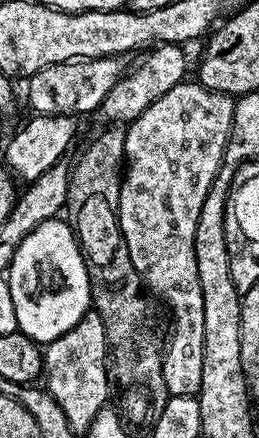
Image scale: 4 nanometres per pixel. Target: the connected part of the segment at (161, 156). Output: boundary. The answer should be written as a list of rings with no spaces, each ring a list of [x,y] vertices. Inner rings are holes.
[[[181,82],[174,86],[174,90],[166,90],[158,102],[154,102],[149,108],[134,121],[131,121],[126,128],[126,146],[124,147],[124,158],[126,167],[122,173],[122,183],[120,186],[120,203],[118,205],[118,219],[120,221],[120,232],[124,236],[124,245],[128,251],[128,263],[137,277],[156,296],[161,296],[166,303],[172,307],[172,329],[168,332],[168,345],[163,345],[162,359],[158,364],[158,375],[164,381],[164,391],[171,396],[194,396],[199,397],[202,386],[202,342],[204,341],[204,331],[202,330],[202,286],[198,282],[198,266],[194,258],[194,234],[198,230],[198,214],[202,214],[202,202],[206,202],[206,194],[218,174],[220,164],[224,160],[224,147],[230,134],[230,126],[234,118],[234,106],[236,100],[226,95],[225,92],[211,92],[204,88],[199,82]]]

